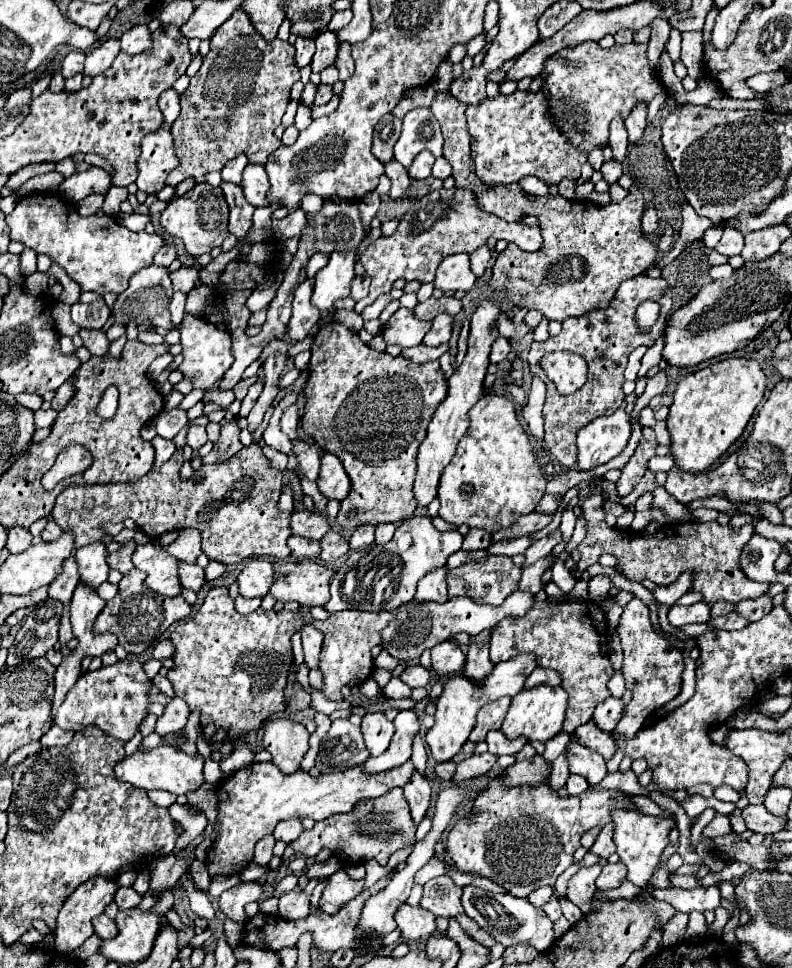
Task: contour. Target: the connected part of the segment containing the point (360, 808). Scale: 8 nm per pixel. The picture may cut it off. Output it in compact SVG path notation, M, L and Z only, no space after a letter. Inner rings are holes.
M400 787L388 791L388 795L376 799L364 799L356 805L354 811L344 815L332 815L324 821L318 821L312 829L302 831L296 841L290 843L294 853L304 857L316 857L316 853L328 847L332 853L340 857L344 865L360 863L366 859L376 859L380 865L386 865L390 855L410 843L414 843L416 825L412 823L412 815L408 811L408 803Z

